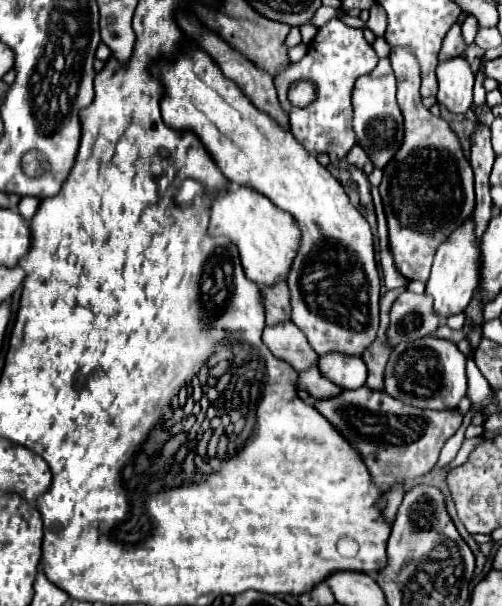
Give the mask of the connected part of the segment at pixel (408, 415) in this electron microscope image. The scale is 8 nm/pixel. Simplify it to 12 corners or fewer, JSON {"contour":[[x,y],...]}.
{"contour":[[366,385],[316,409],[362,453],[382,495],[436,465],[458,409]]}

